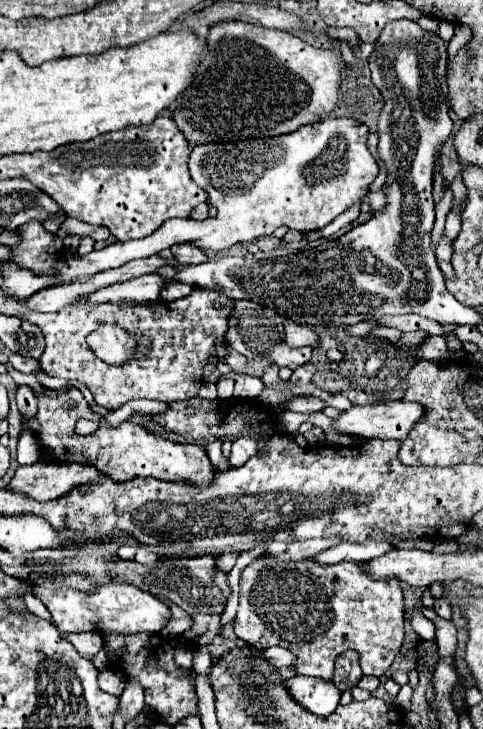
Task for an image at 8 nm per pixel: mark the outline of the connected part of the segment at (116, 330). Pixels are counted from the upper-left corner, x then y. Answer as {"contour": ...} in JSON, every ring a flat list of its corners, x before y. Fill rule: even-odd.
{"contour":[[102,325,86,337,88,347,98,359,112,365,124,365,134,357,136,337,118,325]]}

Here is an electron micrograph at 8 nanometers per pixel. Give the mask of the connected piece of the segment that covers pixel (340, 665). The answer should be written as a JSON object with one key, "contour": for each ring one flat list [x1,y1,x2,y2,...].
{"contour":[[344,651,336,659,336,669,334,669,334,685,338,685,342,691,348,691,358,685,362,679,362,669,360,669,360,657,356,651]]}

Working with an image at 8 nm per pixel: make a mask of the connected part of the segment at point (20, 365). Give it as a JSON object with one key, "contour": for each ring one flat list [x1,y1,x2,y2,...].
{"contour":[[10,355,8,361,14,369,22,371,22,373,34,373,36,369,40,369,40,361,32,359,32,357,22,357,22,355]]}

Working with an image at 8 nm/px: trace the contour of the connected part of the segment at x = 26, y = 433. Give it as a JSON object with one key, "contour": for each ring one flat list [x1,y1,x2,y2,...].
{"contour":[[30,429,20,431,20,441,18,441,18,463,20,465,32,465,40,459,38,455,38,445,34,443,34,433]]}

